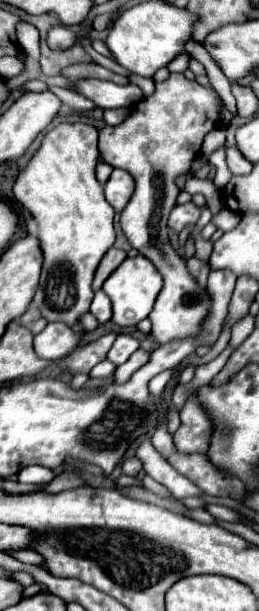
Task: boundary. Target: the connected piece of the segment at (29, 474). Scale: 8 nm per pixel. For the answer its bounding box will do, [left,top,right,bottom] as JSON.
[18,466,54,484]

